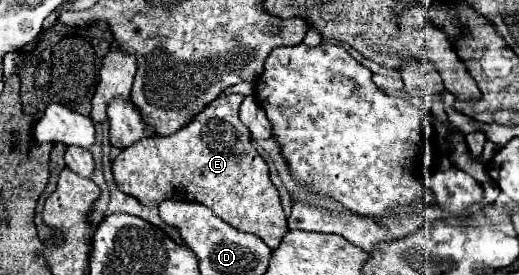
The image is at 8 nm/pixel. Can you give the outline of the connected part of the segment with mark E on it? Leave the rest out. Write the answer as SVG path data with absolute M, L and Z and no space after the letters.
M222 95L214 99L202 113L198 113L186 127L168 137L144 137L130 147L122 149L114 159L112 171L120 191L138 197L142 203L162 203L164 199L192 201L202 203L212 209L222 221L230 223L238 231L258 235L270 249L276 249L288 231L282 203L274 183L268 177L268 165L252 147L250 131L238 117L238 107L244 101L244 95Z

